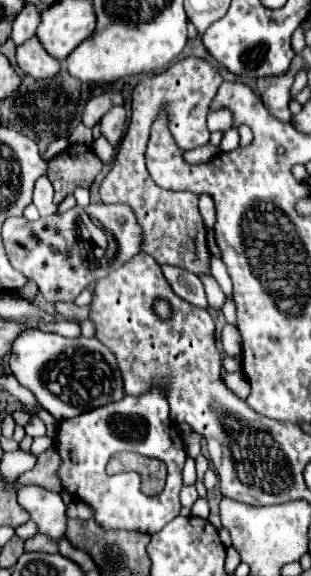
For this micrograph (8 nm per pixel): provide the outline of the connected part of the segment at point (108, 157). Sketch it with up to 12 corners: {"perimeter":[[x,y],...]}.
{"perimeter":[[100,136],[94,144],[102,164],[110,164],[114,148]]}

